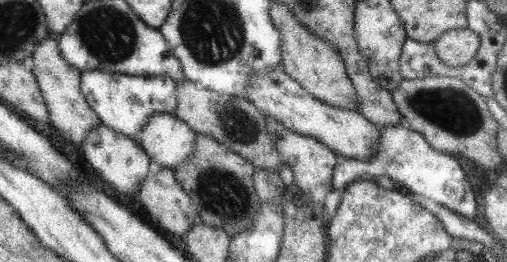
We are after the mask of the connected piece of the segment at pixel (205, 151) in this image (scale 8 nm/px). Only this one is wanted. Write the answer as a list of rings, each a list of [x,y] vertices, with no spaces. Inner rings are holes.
[[[202,133],[197,134],[194,141],[196,150],[182,164],[174,168],[174,175],[183,190],[189,195],[193,206],[198,213],[199,221],[209,226],[224,230],[230,237],[239,232],[249,230],[255,223],[259,210],[262,207],[262,200],[256,193],[254,185],[255,167],[235,151],[229,150],[226,146],[218,143],[213,137]]]

